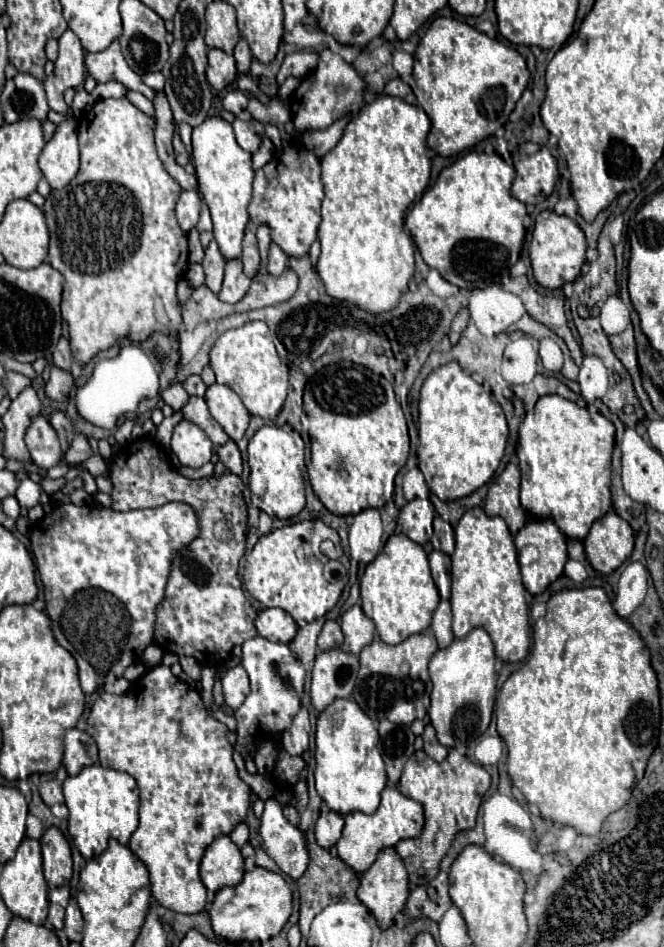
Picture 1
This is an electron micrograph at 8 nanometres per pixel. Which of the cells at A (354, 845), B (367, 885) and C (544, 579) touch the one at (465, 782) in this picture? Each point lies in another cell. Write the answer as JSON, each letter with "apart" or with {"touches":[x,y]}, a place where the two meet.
{"A":{"touches":[423,815]},"B":{"touches":[404,866]},"C":"apart"}

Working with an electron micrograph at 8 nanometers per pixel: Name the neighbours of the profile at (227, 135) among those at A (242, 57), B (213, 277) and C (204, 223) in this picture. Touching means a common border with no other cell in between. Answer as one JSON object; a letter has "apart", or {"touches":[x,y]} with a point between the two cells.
{"A":"apart","B":{"touches":[219,250]},"C":{"touches":[207,207]}}

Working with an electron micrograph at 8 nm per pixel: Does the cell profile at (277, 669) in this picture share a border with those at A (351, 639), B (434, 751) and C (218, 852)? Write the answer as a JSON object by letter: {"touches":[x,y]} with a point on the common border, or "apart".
{"A":"apart","B":"apart","C":"apart"}

